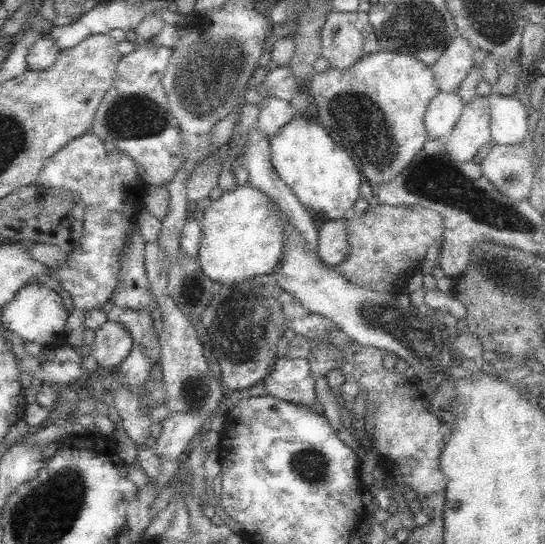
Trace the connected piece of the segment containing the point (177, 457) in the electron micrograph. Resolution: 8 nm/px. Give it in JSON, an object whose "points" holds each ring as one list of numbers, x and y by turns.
{"points":[[172,413,166,417,162,425,162,435,156,441,156,455,162,461,182,461,186,453,192,449,190,441,202,429,202,423,208,417,204,413]]}

